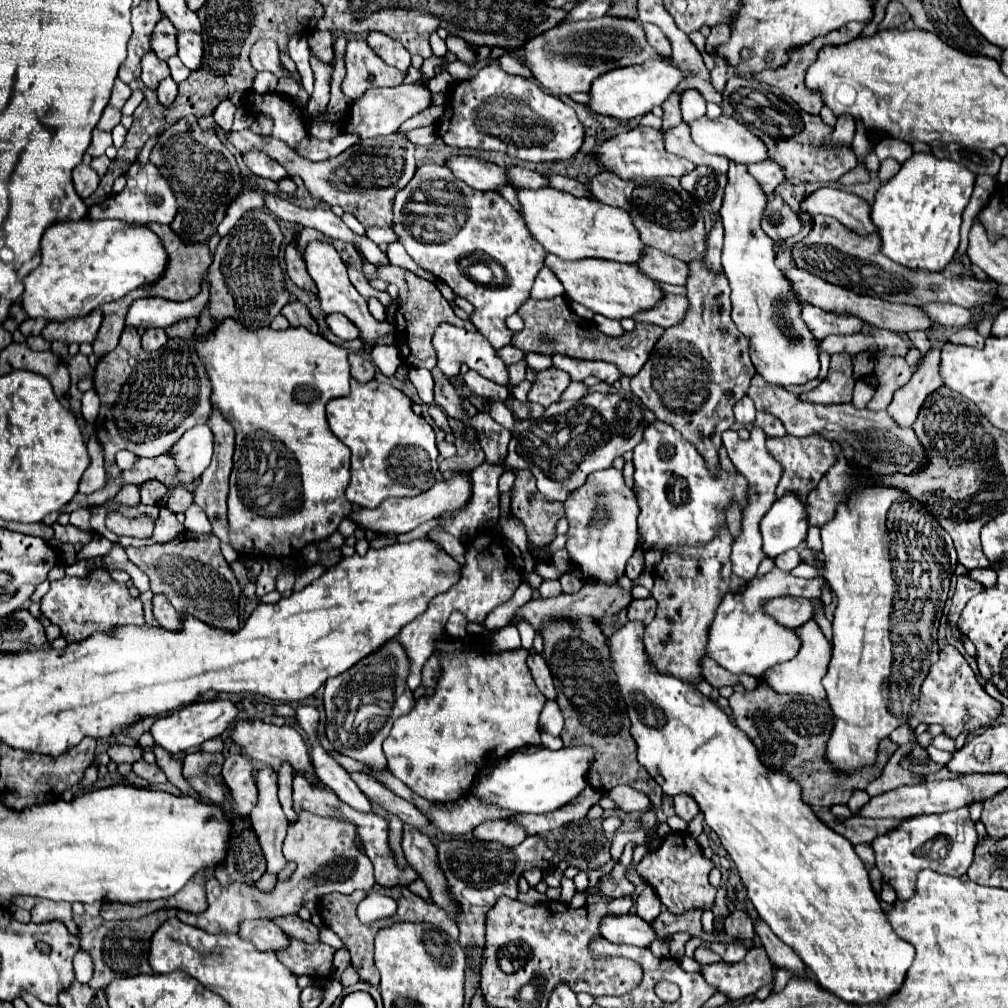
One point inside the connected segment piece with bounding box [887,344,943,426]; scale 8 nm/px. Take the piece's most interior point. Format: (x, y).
(926, 379)

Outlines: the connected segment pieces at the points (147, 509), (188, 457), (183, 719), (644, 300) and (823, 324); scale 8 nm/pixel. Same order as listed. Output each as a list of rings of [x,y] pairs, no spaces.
[[[141,504],[141,510],[145,516],[151,516],[155,520],[155,530],[153,530],[153,536],[143,540],[145,544],[157,544],[157,542],[167,542],[167,540],[173,540],[177,534],[183,532],[183,524],[177,522],[175,514],[167,508],[161,508],[161,506],[143,506]]]
[[[199,424],[187,430],[175,446],[167,450],[177,466],[177,474],[171,482],[161,482],[167,488],[175,488],[179,484],[191,484],[197,480],[203,470],[209,466],[213,456],[213,432],[207,424]]]
[[[223,698],[207,700],[207,702],[201,700],[201,702],[193,702],[191,706],[183,706],[165,718],[157,718],[155,724],[151,726],[151,734],[159,746],[163,746],[171,754],[177,754],[191,746],[199,746],[205,740],[221,736],[227,728],[233,726],[237,714],[239,710],[231,700],[223,700]]]
[[[547,254],[545,262],[563,282],[569,300],[579,302],[589,310],[593,310],[595,314],[601,314],[611,320],[633,318],[643,310],[651,310],[651,306],[657,306],[665,294],[659,282],[643,274],[637,264],[619,264],[619,262],[607,262],[599,258],[563,262],[561,258],[555,258],[555,254]]]
[[[803,304],[803,320],[811,328],[811,332],[823,340],[829,334],[857,334],[863,328],[863,320],[851,314],[827,314],[817,306]]]

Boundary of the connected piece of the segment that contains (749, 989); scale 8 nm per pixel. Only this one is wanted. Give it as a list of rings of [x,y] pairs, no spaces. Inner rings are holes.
[[[753,946],[743,962],[707,964],[703,966],[701,974],[711,986],[731,1000],[741,1000],[771,982],[771,962],[763,946]]]

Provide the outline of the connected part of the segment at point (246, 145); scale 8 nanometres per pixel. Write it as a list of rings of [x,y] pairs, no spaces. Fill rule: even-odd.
[[[251,130],[235,134],[229,132],[227,138],[239,152],[247,150],[265,152],[269,158],[277,160],[289,172],[289,176],[299,174],[311,196],[327,204],[339,204],[345,212],[351,212],[365,228],[393,226],[393,198],[401,188],[409,184],[409,180],[415,174],[415,158],[413,158],[415,146],[399,134],[367,138],[347,148],[343,154],[323,162],[309,162],[297,156],[285,142],[279,142],[277,138],[263,138]]]

